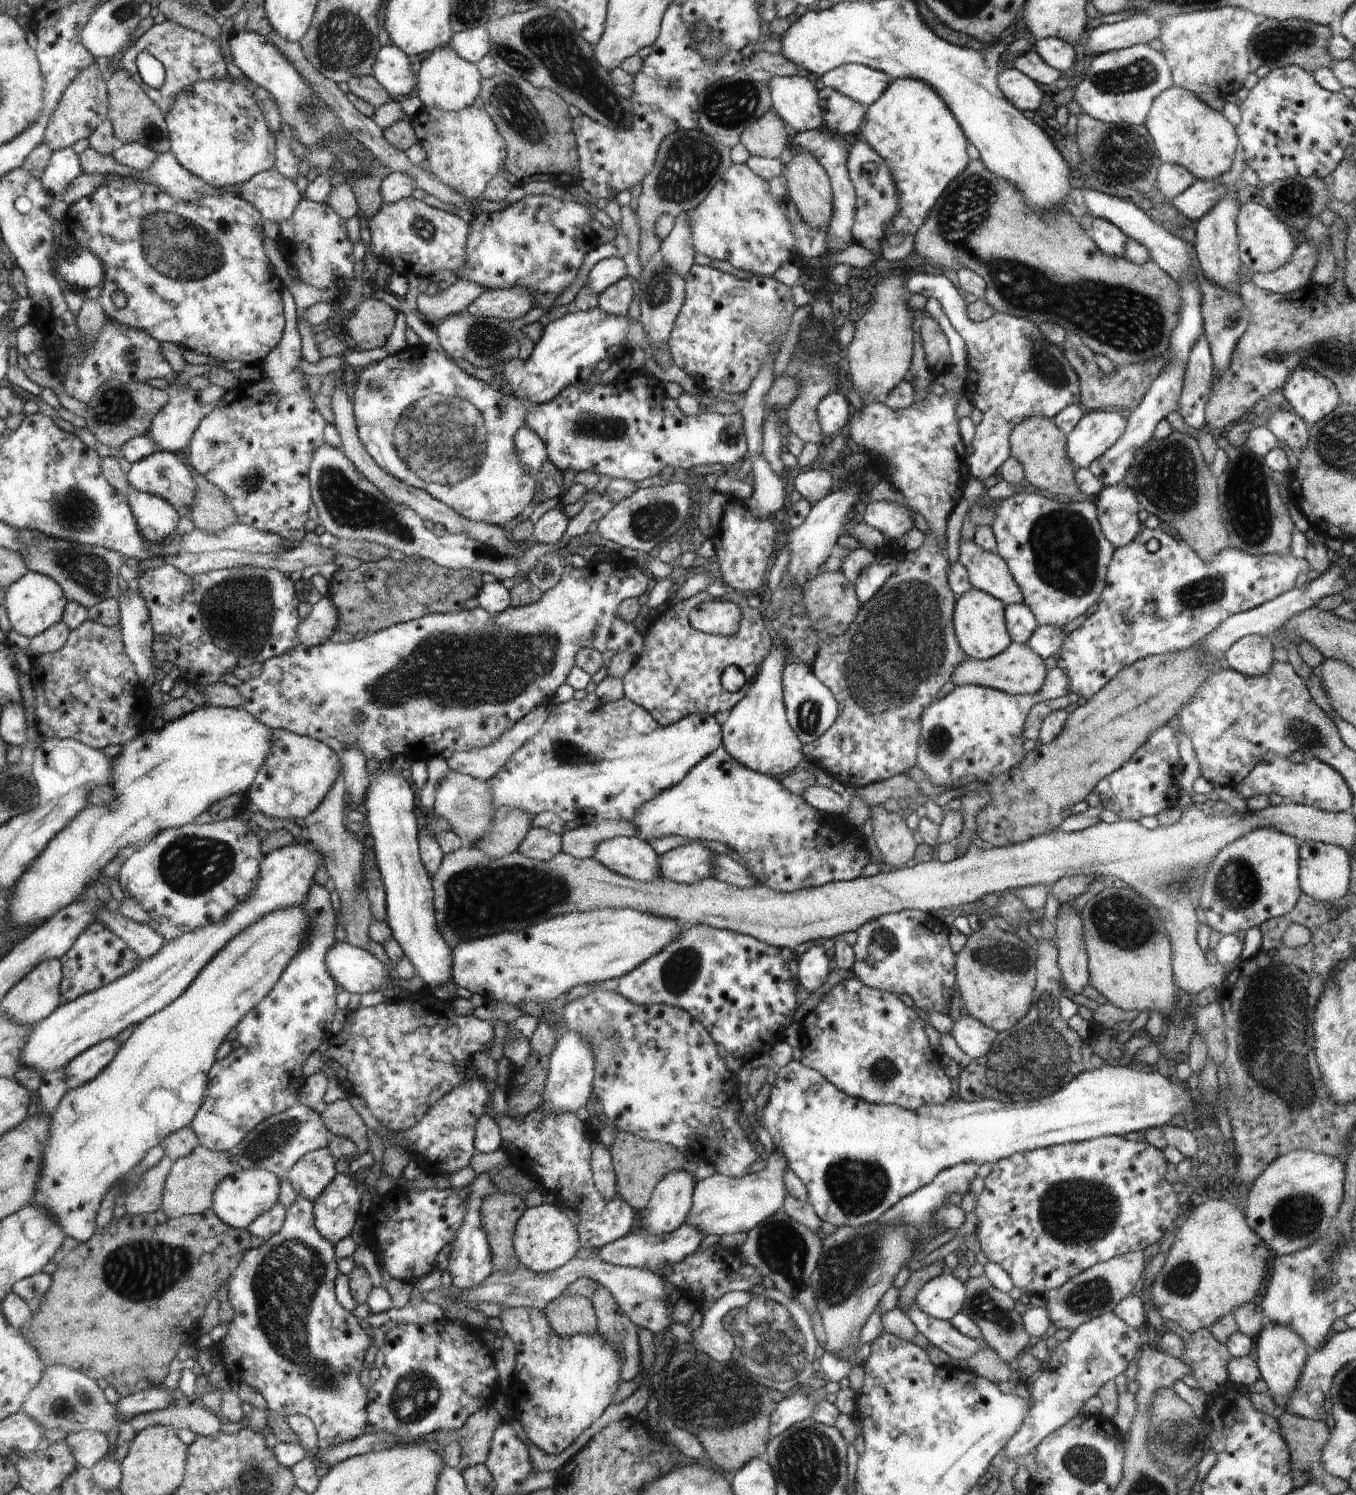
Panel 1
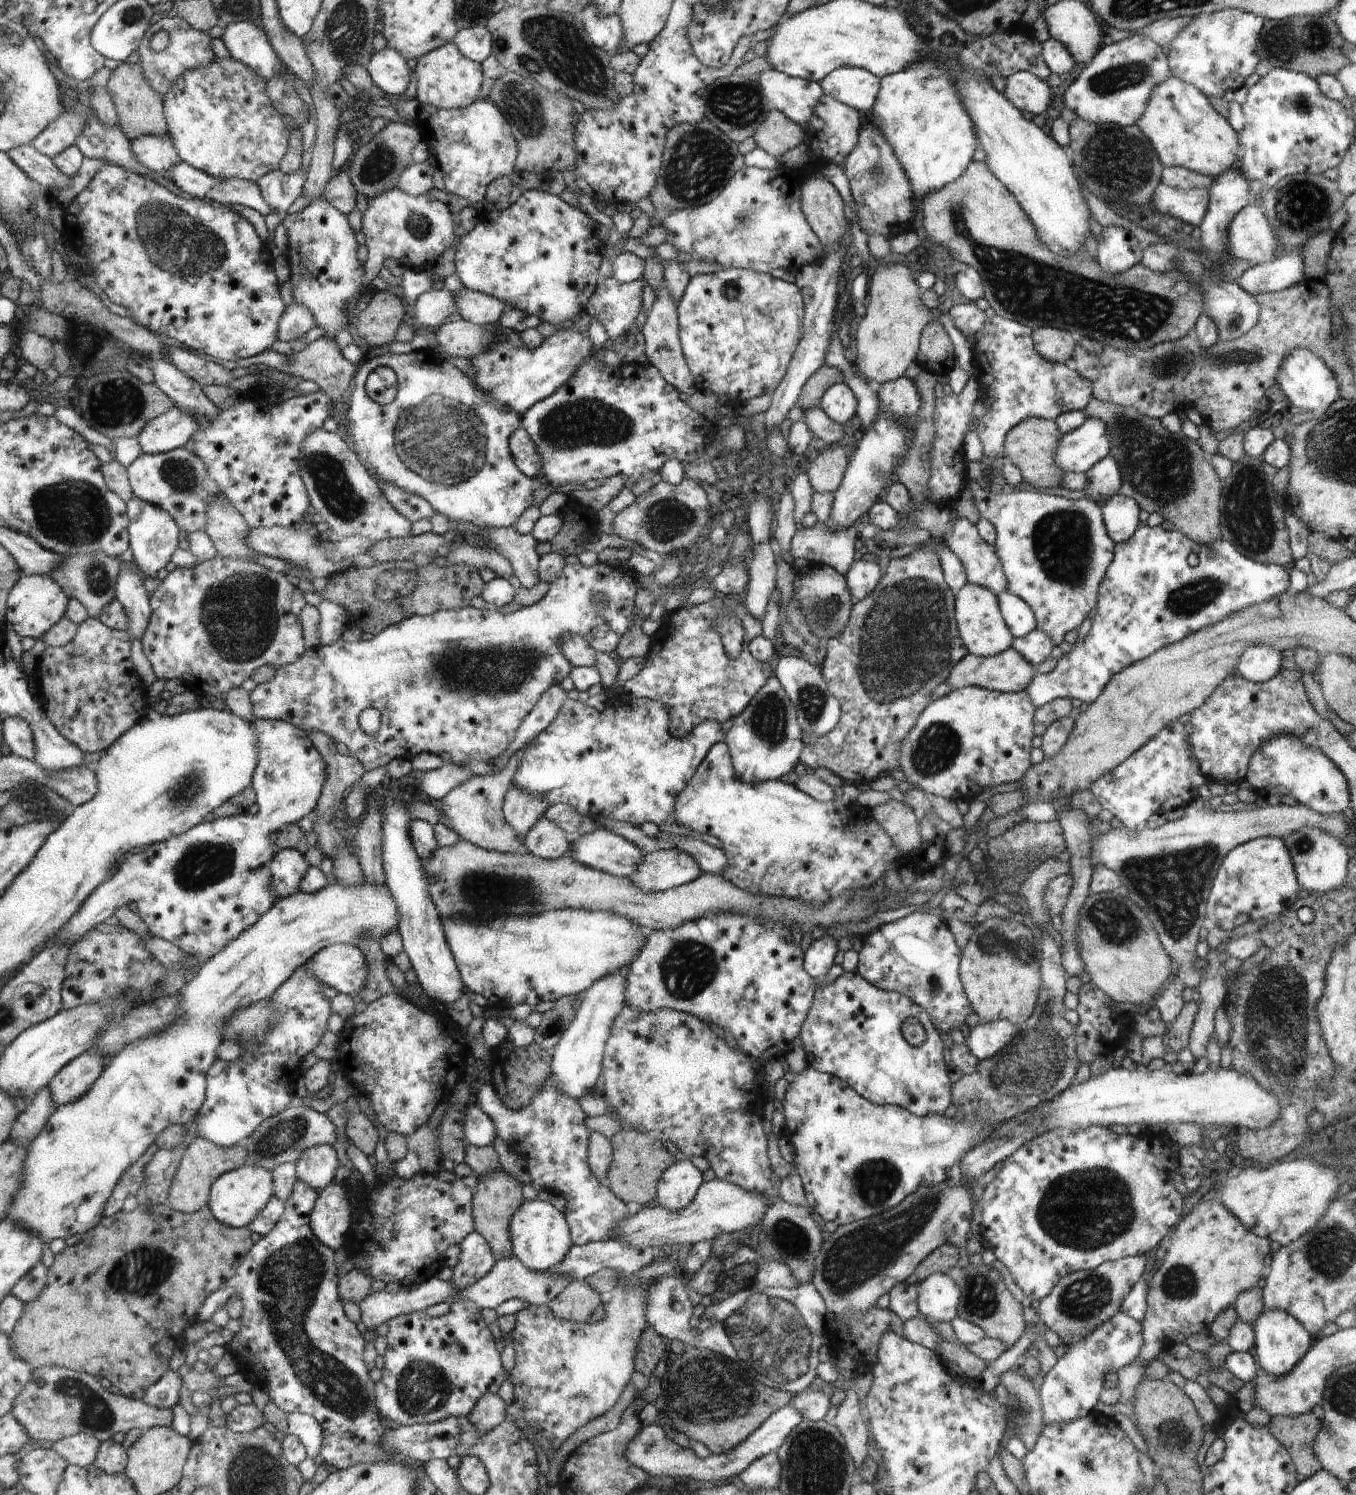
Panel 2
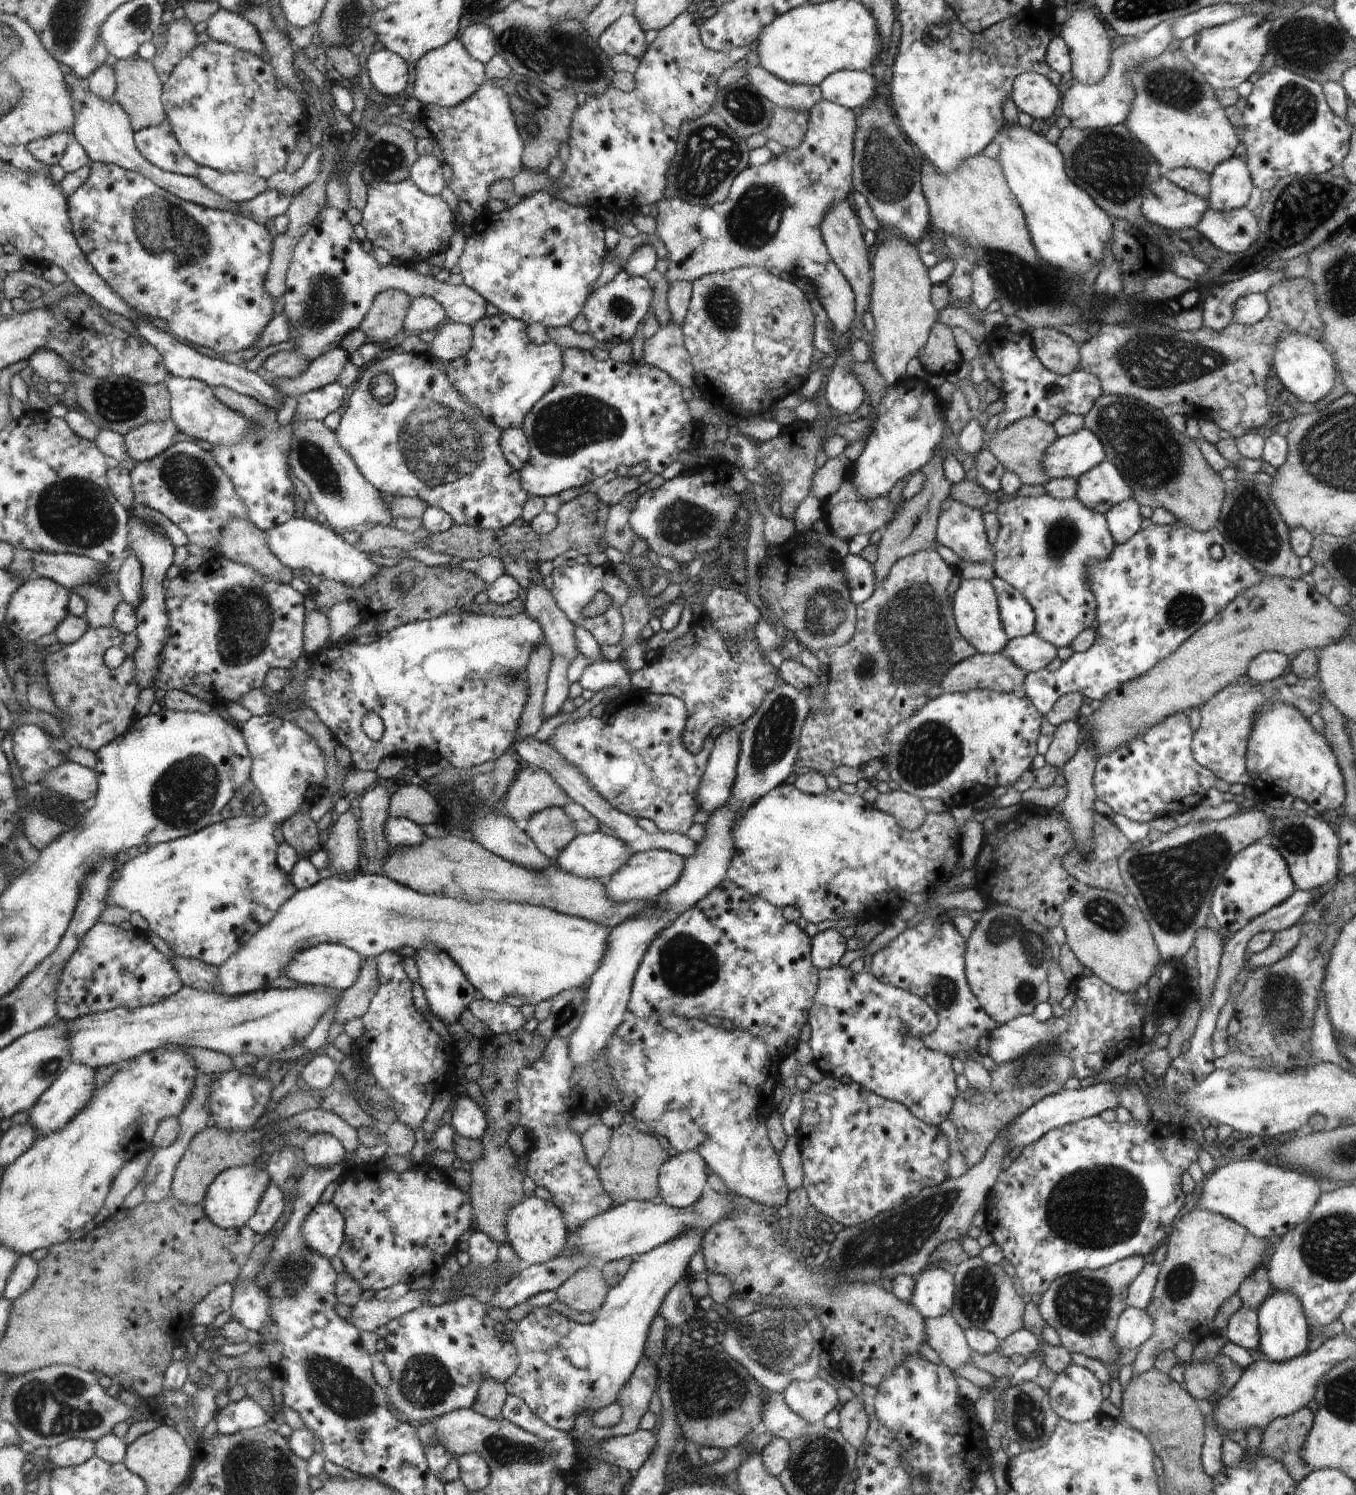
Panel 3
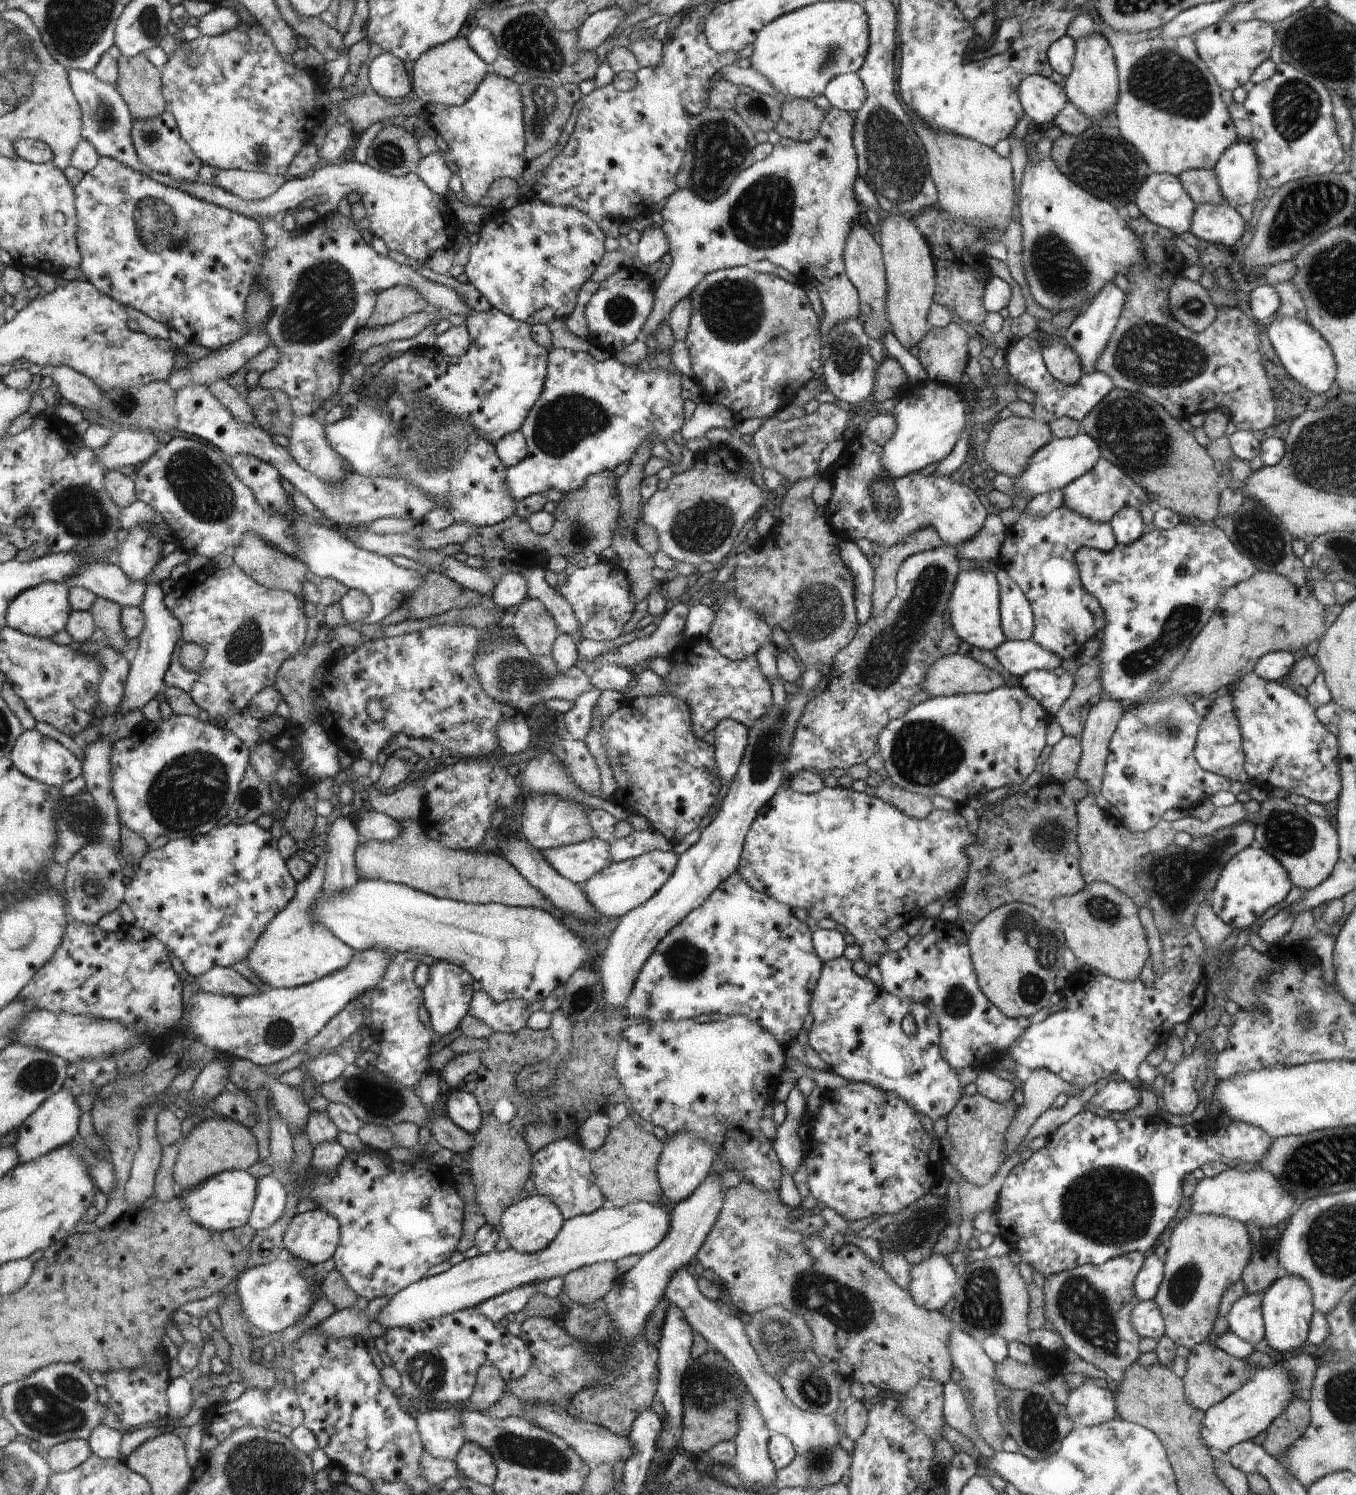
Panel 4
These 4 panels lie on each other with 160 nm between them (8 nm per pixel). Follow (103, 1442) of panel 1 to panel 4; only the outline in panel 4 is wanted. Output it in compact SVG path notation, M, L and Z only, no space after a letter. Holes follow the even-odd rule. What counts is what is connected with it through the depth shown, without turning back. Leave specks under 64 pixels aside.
M74 1439L55 1446L48 1457L56 1471L67 1473L86 1463L93 1453L89 1440Z

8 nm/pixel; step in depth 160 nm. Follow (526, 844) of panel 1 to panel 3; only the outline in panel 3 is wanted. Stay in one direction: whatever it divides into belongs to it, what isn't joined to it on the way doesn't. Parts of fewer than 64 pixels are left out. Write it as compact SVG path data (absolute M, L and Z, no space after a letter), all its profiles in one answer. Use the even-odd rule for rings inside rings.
M545 808L532 815L522 826L536 848L553 862L578 838L575 821L563 808Z

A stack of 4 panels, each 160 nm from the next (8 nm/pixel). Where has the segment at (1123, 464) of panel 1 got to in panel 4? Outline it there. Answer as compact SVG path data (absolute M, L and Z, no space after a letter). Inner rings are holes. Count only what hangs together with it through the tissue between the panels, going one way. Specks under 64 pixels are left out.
M1100 458L1095 467L1086 475L1082 475L1064 487L1063 495L1064 507L1100 523L1108 523L1121 508L1130 507L1140 513L1144 506L1151 505L1147 492L1130 477L1127 477L1120 467L1114 466L1104 458Z

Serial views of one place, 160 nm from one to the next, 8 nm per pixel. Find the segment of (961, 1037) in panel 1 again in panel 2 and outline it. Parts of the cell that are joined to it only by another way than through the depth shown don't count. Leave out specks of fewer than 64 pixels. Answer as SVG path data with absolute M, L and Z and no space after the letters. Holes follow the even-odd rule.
M1002 1019L999 1021L981 1022L976 1027L970 1029L970 1036L966 1040L968 1048L979 1060L991 1059L998 1055L1008 1043L1019 1034L1020 1024Z

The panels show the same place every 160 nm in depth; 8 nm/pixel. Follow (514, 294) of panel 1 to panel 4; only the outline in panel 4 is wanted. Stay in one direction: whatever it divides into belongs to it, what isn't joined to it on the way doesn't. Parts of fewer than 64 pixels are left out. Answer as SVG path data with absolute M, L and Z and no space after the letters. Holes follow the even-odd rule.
M334 210L323 217L318 216L305 230L289 231L272 217L260 218L268 252L258 272L258 280L263 277L269 281L274 308L264 332L279 348L281 357L275 367L260 374L258 386L285 392L293 412L300 417L312 417L322 406L320 402L330 401L330 396L338 390L342 364L346 366L346 360L354 353L350 338L356 336L356 330L366 326L364 322L373 315L372 290L380 295L388 287L406 285L415 288L432 308L448 309L451 314L466 316L471 312L454 289L426 278L410 265L390 260L388 255L376 254L348 219Z

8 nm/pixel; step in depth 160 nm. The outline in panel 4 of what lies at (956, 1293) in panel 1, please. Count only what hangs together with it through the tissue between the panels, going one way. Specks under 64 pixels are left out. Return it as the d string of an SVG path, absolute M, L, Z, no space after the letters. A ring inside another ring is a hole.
M933 1252L927 1259L909 1265L907 1291L920 1308L944 1309L954 1296L954 1284L959 1280L944 1255Z

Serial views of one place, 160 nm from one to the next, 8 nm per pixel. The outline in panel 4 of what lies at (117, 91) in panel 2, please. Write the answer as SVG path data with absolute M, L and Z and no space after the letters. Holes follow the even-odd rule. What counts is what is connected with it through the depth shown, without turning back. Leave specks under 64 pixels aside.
M123 54L119 63L121 75L117 85L136 120L164 115L168 101L163 91L163 69L152 64L146 54L134 58Z

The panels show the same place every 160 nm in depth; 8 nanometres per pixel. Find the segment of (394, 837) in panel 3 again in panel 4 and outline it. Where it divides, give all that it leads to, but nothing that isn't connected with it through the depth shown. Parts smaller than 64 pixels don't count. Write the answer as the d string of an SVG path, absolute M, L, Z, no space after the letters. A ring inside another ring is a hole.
M368 810L356 822L354 826L362 840L377 840L386 842L393 839L401 829L401 824L387 814Z

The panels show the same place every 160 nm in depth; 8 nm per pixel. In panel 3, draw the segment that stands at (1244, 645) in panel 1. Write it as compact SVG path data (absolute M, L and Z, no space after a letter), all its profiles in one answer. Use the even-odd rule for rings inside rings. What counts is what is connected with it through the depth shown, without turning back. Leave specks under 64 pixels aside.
M1264 651L1253 658L1248 665L1246 679L1256 684L1267 683L1288 672L1288 657L1278 651Z

